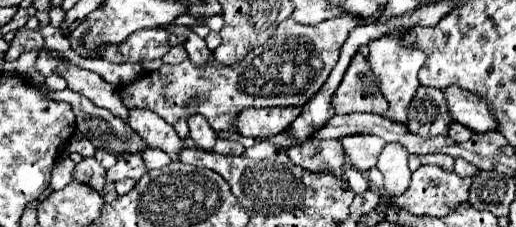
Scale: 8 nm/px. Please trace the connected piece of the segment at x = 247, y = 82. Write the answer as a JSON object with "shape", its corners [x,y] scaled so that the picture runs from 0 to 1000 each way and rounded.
{"shape":[[[651,70],[620,97],[616,115],[585,115],[566,79],[550,88],[531,159],[512,185],[504,211],[481,229],[457,300],[434,300],[411,256],[395,300],[380,300],[368,264],[357,264],[341,291],[318,282],[310,308],[279,326],[256,370],[233,388],[233,432],[244,476],[287,476],[318,520],[326,546],[360,529],[372,502],[391,502],[407,529],[411,564],[446,573],[442,546],[473,476],[558,476],[589,467],[636,352],[640,308],[651,291],[659,203],[674,167],[678,132],[698,97],[694,70]]]}

